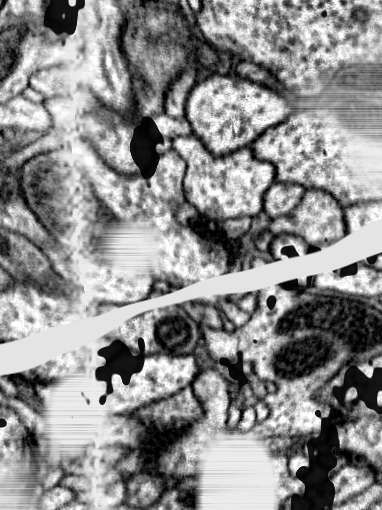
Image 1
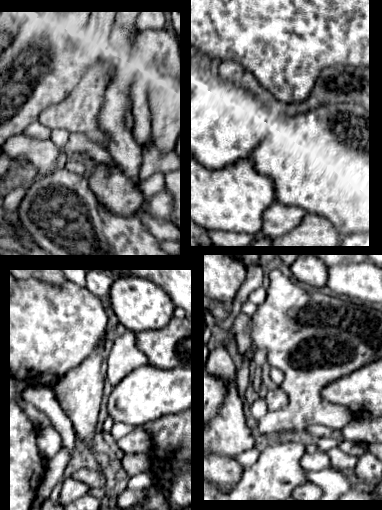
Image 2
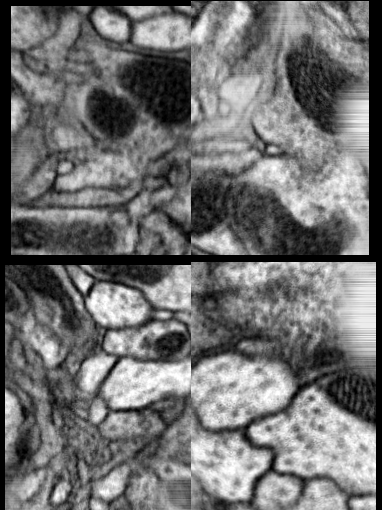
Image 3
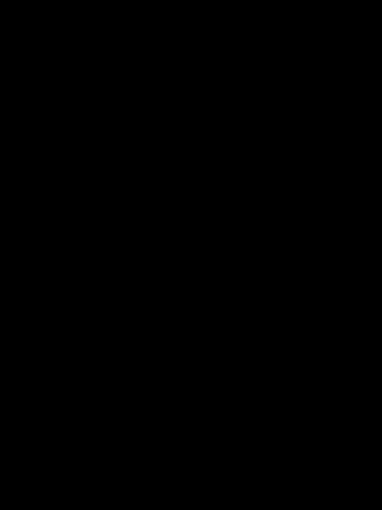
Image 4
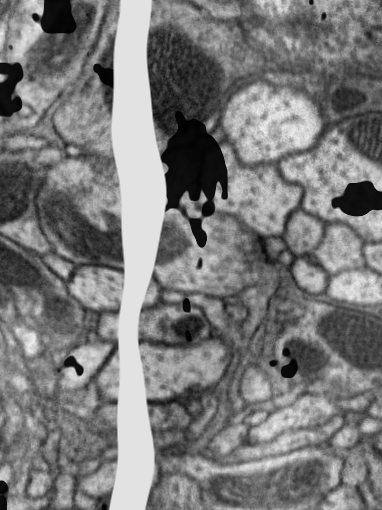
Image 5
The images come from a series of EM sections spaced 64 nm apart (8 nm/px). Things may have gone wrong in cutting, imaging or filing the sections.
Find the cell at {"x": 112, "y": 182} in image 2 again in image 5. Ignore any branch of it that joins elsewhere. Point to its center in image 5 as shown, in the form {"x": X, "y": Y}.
{"x": 180, "y": 67}

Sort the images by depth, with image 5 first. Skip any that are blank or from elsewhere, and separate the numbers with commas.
5, 3, 1, 2

